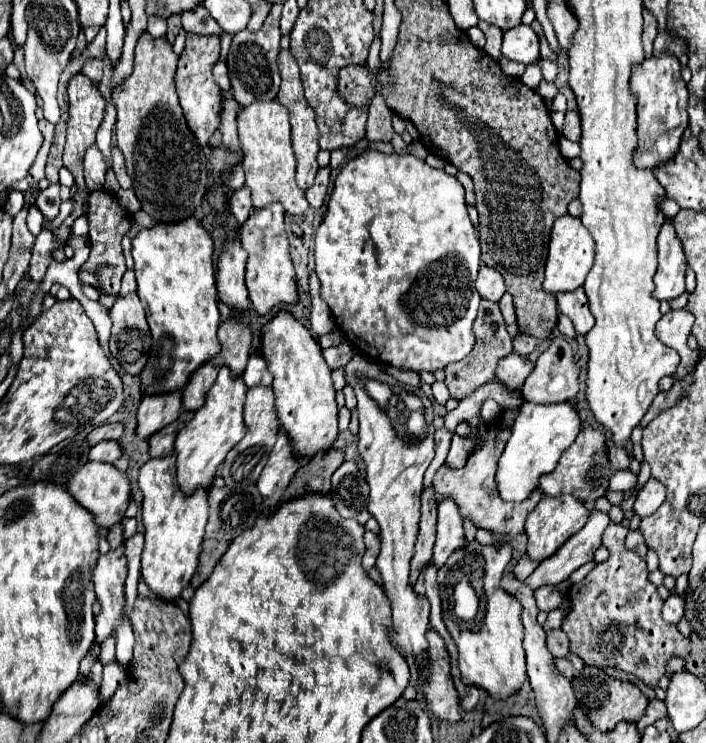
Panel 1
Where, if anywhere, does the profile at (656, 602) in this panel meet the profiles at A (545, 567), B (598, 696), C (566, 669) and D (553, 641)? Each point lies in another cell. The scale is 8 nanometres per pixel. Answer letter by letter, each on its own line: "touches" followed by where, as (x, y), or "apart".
A: touches (603, 532)
B: touches (594, 666)
C: touches (579, 656)
D: touches (567, 637)

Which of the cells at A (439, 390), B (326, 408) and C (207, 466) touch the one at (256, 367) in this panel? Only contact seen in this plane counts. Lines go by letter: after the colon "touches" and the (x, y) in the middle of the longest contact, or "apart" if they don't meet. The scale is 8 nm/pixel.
A: apart
B: touches (267, 367)
C: touches (243, 381)

